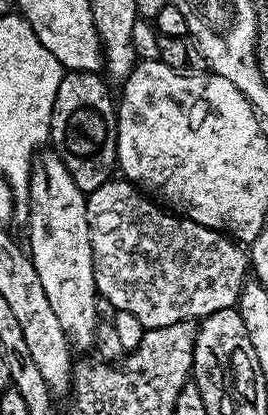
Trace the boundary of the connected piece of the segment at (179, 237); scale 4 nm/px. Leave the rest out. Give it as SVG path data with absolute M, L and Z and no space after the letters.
M122 177L112 178L111 182L101 185L96 191L87 195L87 216L89 217L89 241L93 249L93 273L95 274L95 290L100 296L107 298L107 303L115 311L133 313L137 321L145 329L177 325L181 321L202 321L207 316L217 313L221 309L235 307L239 301L239 294L243 292L243 285L249 277L249 255L246 250L230 235L209 229L205 225L197 225L191 219L184 219L178 213L164 209L154 198L148 197L136 184L127 182Z

